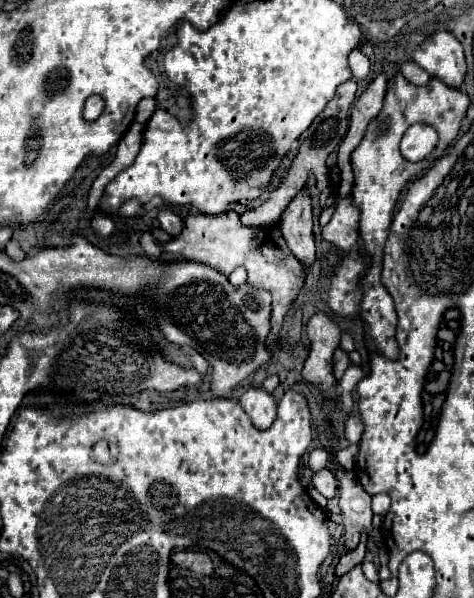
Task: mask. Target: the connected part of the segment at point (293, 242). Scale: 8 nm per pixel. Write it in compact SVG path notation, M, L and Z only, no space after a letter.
M300 191L298 197L292 199L288 209L282 213L280 223L288 249L300 263L312 265L316 261L316 245L312 235L312 205L306 191Z

